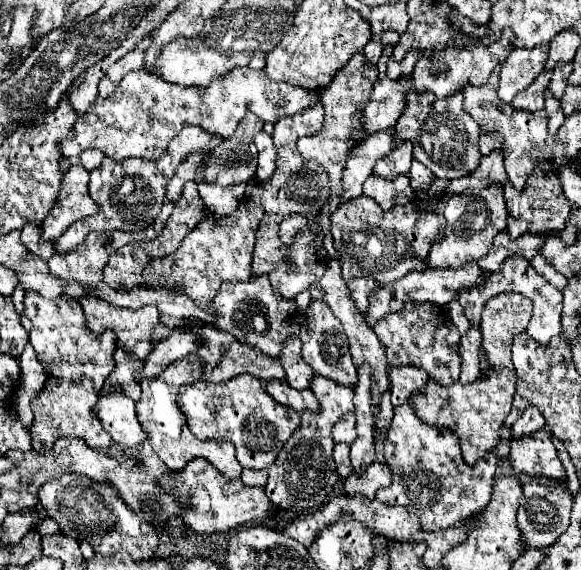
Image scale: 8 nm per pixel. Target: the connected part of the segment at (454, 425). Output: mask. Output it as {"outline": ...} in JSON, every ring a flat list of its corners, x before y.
{"outline":[[505,292,485,302,481,314,481,332,485,336,485,358,491,370,483,372,473,384,439,386,429,378,426,386,411,396,411,406,422,422,430,426,443,426,459,436,463,460,473,466,497,442,497,430,511,412,515,394,515,368,511,362,511,342,515,334,525,332,532,314,532,302,517,293]]}

